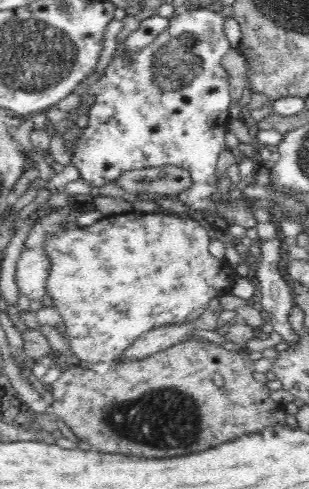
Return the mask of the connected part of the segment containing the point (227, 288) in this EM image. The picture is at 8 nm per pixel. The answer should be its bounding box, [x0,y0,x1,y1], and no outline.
[43,212,236,363]

